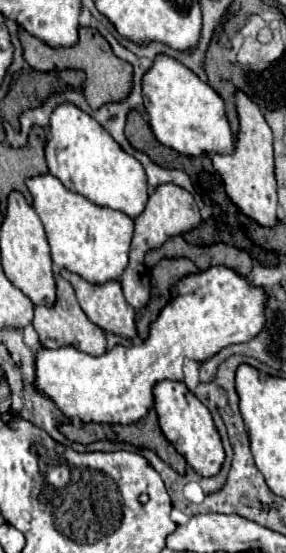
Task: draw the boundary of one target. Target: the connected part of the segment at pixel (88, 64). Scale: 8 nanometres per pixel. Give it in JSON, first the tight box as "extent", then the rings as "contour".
{"extent":[18,27,132,109],"contour":[[[80,27],[80,39],[76,45],[70,47],[50,47],[44,41],[30,35],[26,29],[18,29],[18,39],[24,47],[24,59],[32,69],[38,71],[52,71],[52,69],[82,69],[86,73],[82,93],[92,109],[110,103],[112,99],[124,99],[128,95],[130,79],[132,79],[132,65],[122,61],[114,55],[110,43],[92,27]]]}

